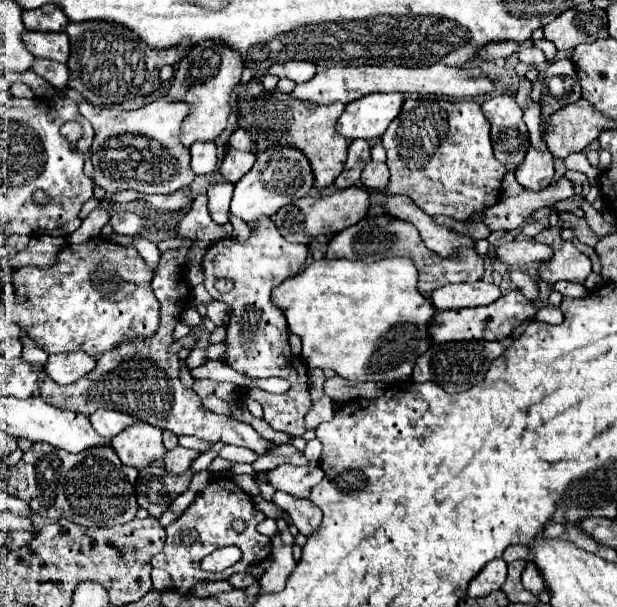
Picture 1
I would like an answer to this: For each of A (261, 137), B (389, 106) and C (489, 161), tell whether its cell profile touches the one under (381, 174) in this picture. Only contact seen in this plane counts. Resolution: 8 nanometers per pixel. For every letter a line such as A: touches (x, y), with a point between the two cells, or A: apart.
A: apart
B: apart
C: touches (389, 175)

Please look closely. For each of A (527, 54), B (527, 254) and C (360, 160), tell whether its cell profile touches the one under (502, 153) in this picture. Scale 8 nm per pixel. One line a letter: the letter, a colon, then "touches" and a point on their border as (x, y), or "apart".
A: apart
B: apart
C: apart

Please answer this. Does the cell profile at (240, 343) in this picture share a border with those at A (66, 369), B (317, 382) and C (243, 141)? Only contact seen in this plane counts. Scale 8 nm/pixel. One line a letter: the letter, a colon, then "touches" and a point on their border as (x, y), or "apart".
A: apart
B: touches (308, 386)
C: apart

